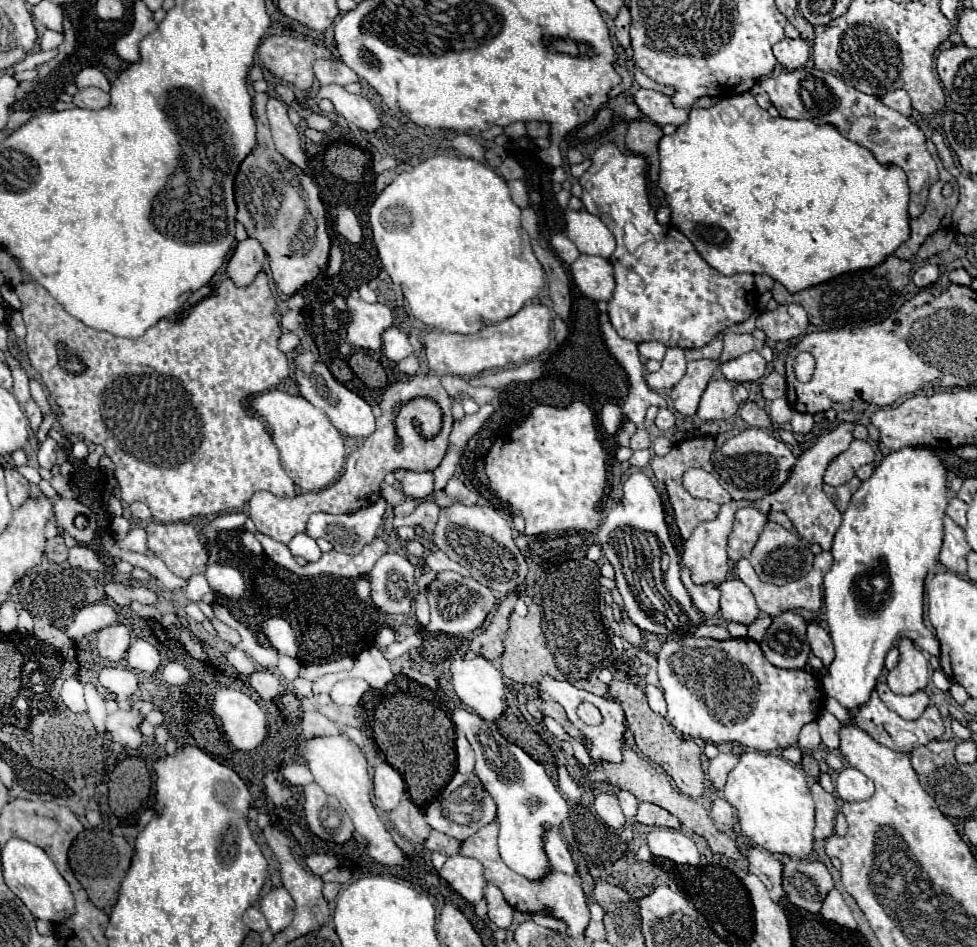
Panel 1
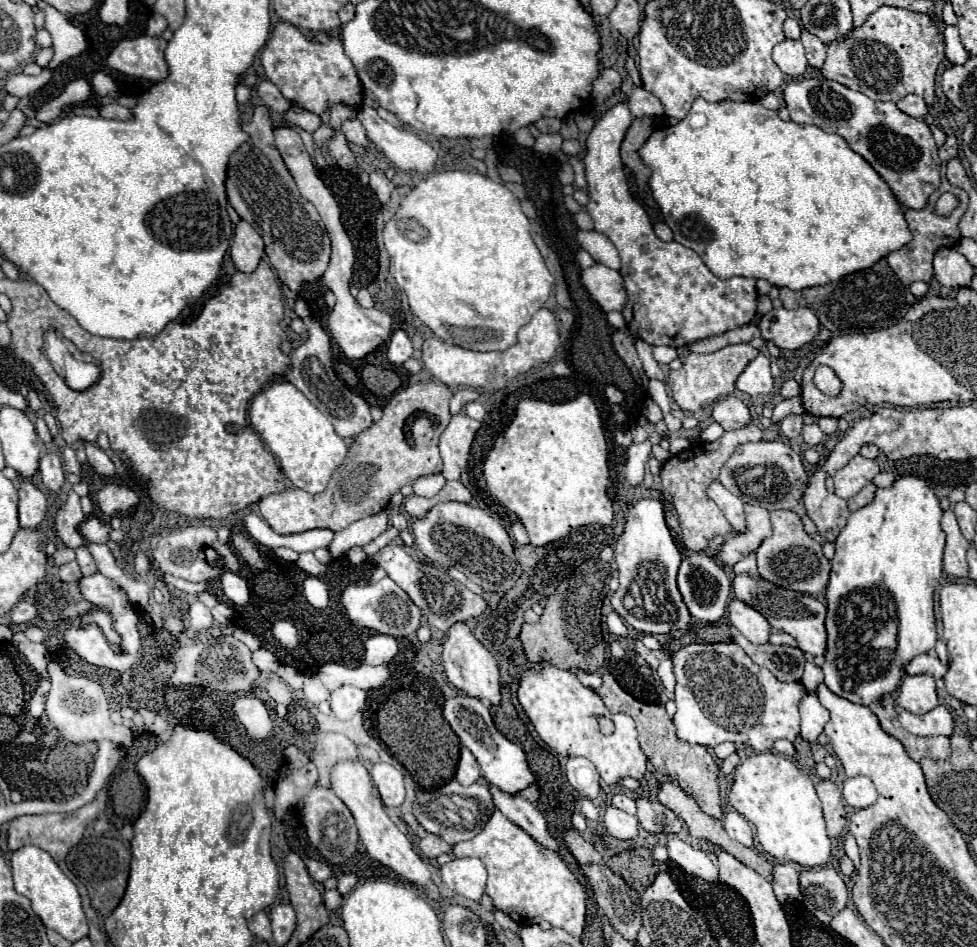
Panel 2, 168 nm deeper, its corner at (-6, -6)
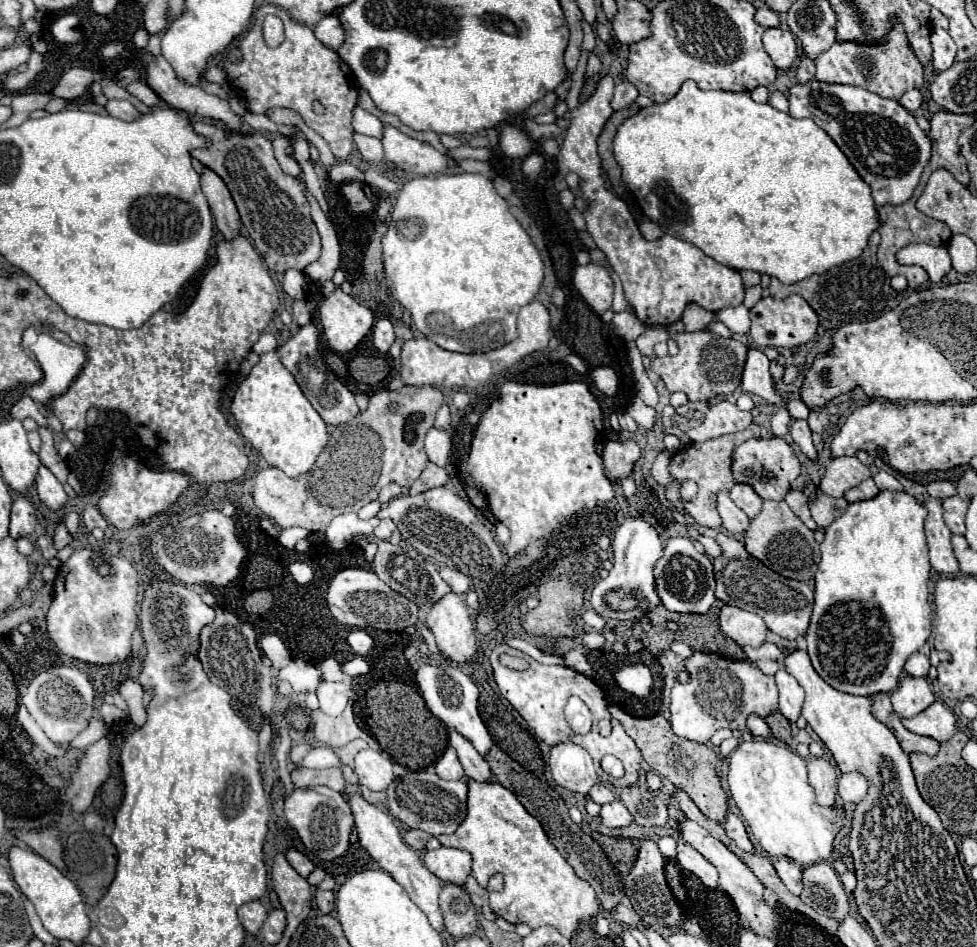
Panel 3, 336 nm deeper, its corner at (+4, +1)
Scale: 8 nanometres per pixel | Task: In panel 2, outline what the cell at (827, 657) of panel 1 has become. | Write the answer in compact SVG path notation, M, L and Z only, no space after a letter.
M746 574L734 576L732 588L734 588L736 598L746 602L748 606L756 608L770 622L772 628L776 628L780 632L788 632L798 642L800 650L808 652L810 656L824 656L824 652L826 652L826 628L824 628L826 606L824 606L824 602L820 602L808 594L778 588L772 582L762 580L762 578L754 580Z

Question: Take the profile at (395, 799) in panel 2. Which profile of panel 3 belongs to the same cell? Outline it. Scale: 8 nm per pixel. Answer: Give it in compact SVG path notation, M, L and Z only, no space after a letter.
M364 749L354 759L358 781L370 791L384 791L390 785L390 781L394 779L392 765L394 763L388 753L374 749Z

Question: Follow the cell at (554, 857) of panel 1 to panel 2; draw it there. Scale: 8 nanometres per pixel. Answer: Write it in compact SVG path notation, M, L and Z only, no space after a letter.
M490 786L490 792L492 792L496 808L500 812L504 812L504 816L508 816L508 820L512 820L512 824L516 824L524 832L528 832L528 836L532 836L540 846L554 850L554 852L560 850L556 838L548 832L548 824L546 824L542 812L536 806L526 802L522 796L504 794L494 786Z

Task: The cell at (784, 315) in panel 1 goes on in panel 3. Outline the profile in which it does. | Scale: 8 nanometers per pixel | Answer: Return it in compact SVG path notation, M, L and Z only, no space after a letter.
M788 295L786 299L774 299L764 297L750 309L752 327L748 331L754 345L760 349L766 347L798 347L816 337L818 331L818 315L816 311L800 297L800 295Z

